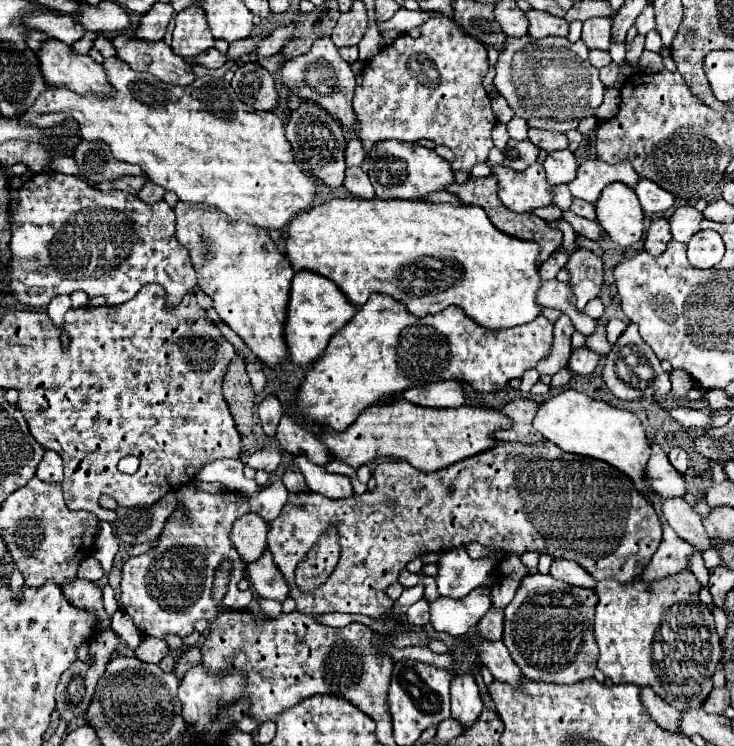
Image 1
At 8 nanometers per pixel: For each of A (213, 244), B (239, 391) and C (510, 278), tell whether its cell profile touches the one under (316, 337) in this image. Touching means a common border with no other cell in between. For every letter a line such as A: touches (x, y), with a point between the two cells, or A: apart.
A: touches (285, 315)
B: apart
C: touches (332, 281)

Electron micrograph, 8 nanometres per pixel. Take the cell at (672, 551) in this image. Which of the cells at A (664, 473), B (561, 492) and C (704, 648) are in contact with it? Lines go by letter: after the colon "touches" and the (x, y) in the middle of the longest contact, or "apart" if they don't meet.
A: apart
B: touches (655, 551)
C: touches (664, 576)

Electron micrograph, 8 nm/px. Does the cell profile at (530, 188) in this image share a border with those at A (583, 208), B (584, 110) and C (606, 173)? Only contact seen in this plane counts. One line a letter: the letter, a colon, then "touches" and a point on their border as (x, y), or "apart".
A: apart
B: apart
C: apart

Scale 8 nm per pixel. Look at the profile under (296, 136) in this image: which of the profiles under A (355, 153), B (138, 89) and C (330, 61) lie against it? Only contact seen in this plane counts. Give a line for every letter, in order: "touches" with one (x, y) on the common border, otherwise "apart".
A: touches (345, 151)
B: touches (296, 159)
C: touches (327, 112)

